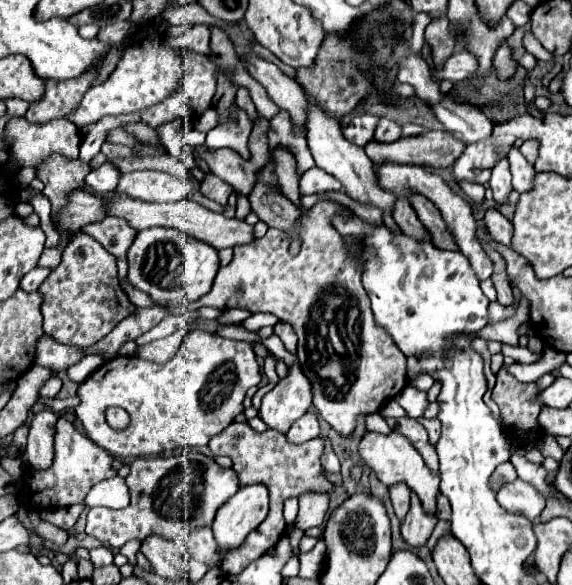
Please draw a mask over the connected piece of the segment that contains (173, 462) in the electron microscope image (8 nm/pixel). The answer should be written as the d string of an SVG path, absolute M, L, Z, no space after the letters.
M189 450L181 456L151 456L137 458L131 464L131 472L125 478L131 494L131 504L123 510L91 508L87 514L89 536L109 542L113 548L121 548L127 540L143 540L151 532L159 532L165 538L177 538L183 530L197 526L211 526L215 512L237 490L239 480L231 468L221 468L213 458Z

